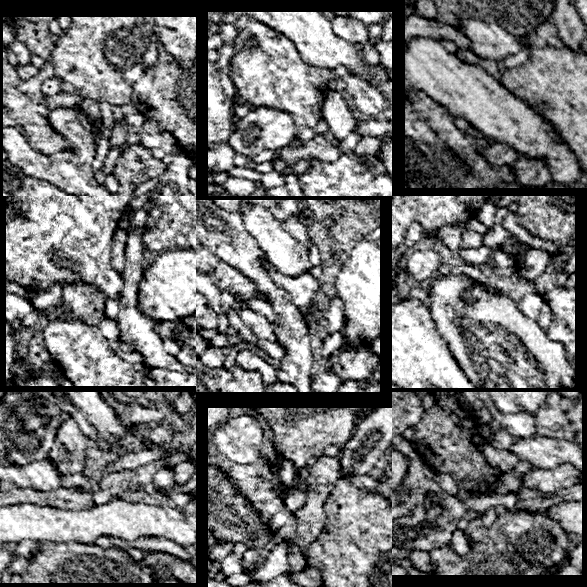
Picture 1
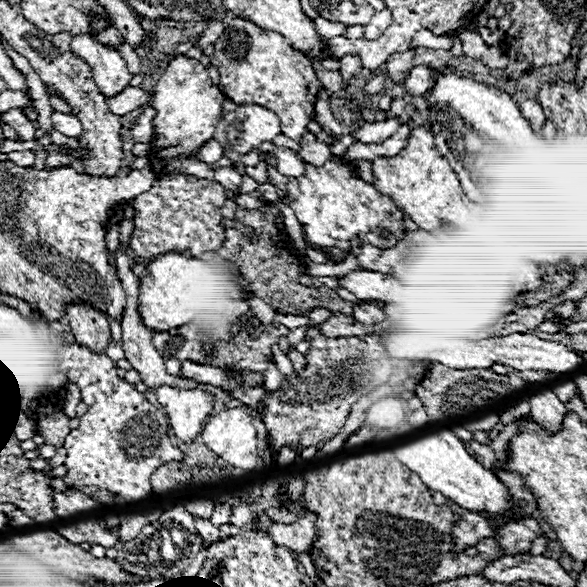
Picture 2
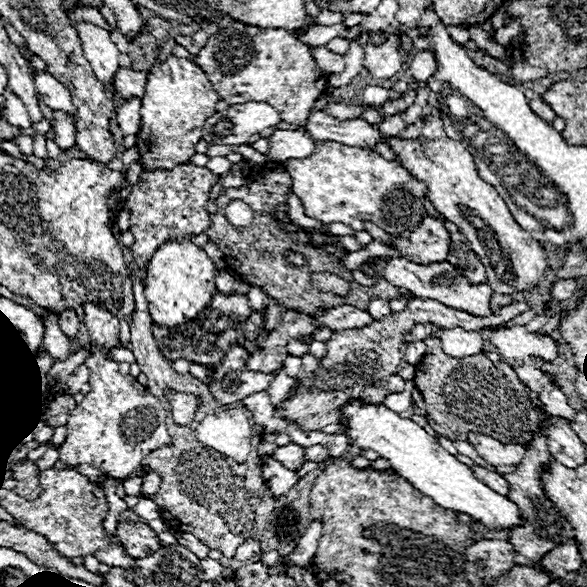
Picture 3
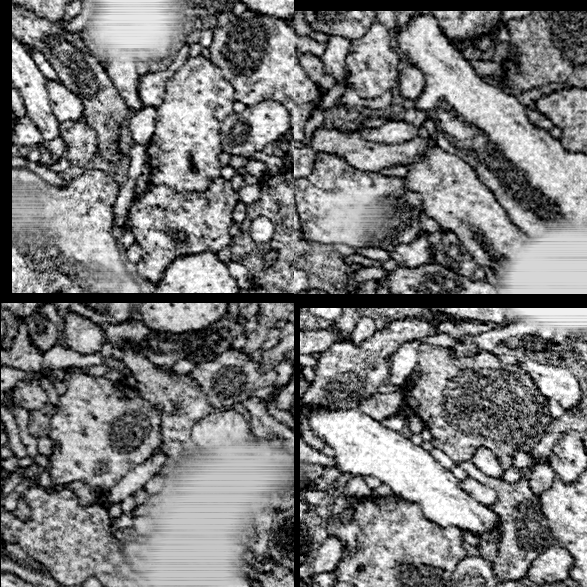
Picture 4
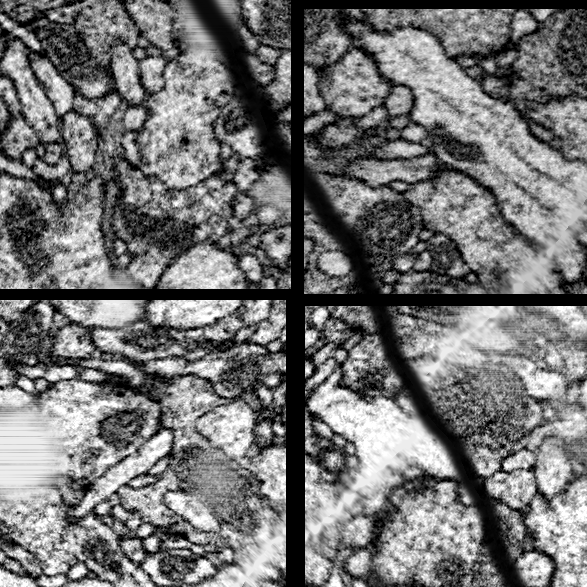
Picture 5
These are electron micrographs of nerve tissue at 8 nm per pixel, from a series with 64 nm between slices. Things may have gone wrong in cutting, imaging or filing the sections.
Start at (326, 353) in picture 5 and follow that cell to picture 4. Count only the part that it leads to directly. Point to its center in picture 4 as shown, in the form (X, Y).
(286, 369)

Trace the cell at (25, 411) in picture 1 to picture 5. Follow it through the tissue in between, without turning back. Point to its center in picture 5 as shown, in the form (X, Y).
(405, 264)

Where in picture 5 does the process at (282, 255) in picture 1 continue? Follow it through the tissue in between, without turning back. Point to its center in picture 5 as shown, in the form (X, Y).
(126, 71)

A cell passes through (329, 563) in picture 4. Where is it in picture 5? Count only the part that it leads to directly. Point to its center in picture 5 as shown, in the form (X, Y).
(359, 534)

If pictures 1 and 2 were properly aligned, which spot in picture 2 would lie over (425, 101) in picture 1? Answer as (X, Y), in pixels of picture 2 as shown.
(403, 468)

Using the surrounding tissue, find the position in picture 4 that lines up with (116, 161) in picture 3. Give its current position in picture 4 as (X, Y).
(131, 171)

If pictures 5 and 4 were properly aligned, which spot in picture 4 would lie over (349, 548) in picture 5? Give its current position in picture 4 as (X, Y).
(326, 563)

